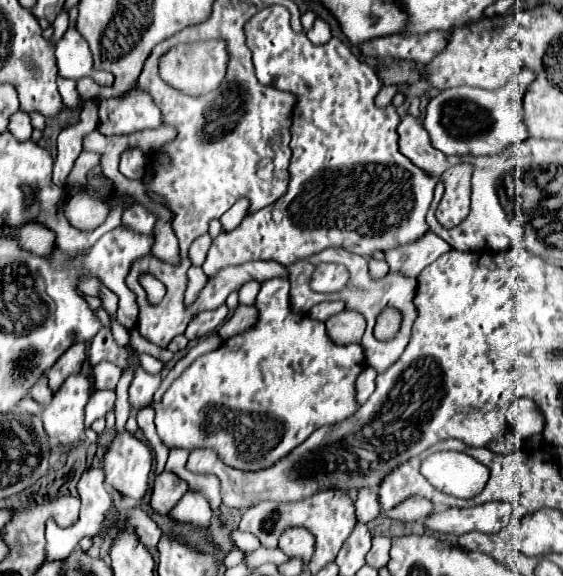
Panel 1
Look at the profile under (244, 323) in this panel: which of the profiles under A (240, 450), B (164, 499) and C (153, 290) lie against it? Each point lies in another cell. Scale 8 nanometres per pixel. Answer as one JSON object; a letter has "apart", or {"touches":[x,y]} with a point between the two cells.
{"A":{"touches":[250,328]},"B":"apart","C":"apart"}

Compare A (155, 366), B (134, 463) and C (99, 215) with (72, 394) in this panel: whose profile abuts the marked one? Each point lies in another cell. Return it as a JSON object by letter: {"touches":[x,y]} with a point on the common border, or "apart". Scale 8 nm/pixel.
{"A":"apart","B":"apart","C":"apart"}

